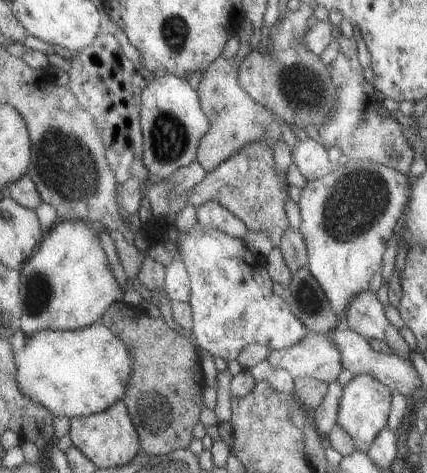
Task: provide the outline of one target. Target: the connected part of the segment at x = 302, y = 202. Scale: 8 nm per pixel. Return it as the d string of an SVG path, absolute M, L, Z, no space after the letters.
M348 159L344 164L337 164L332 172L324 174L322 178L306 181L300 188L296 205L301 219L298 230L304 238L307 254L306 268L322 289L340 323L352 296L367 290L368 280L379 270L387 239L392 236L394 226L403 214L408 195L409 186L405 174L382 164L358 159Z

